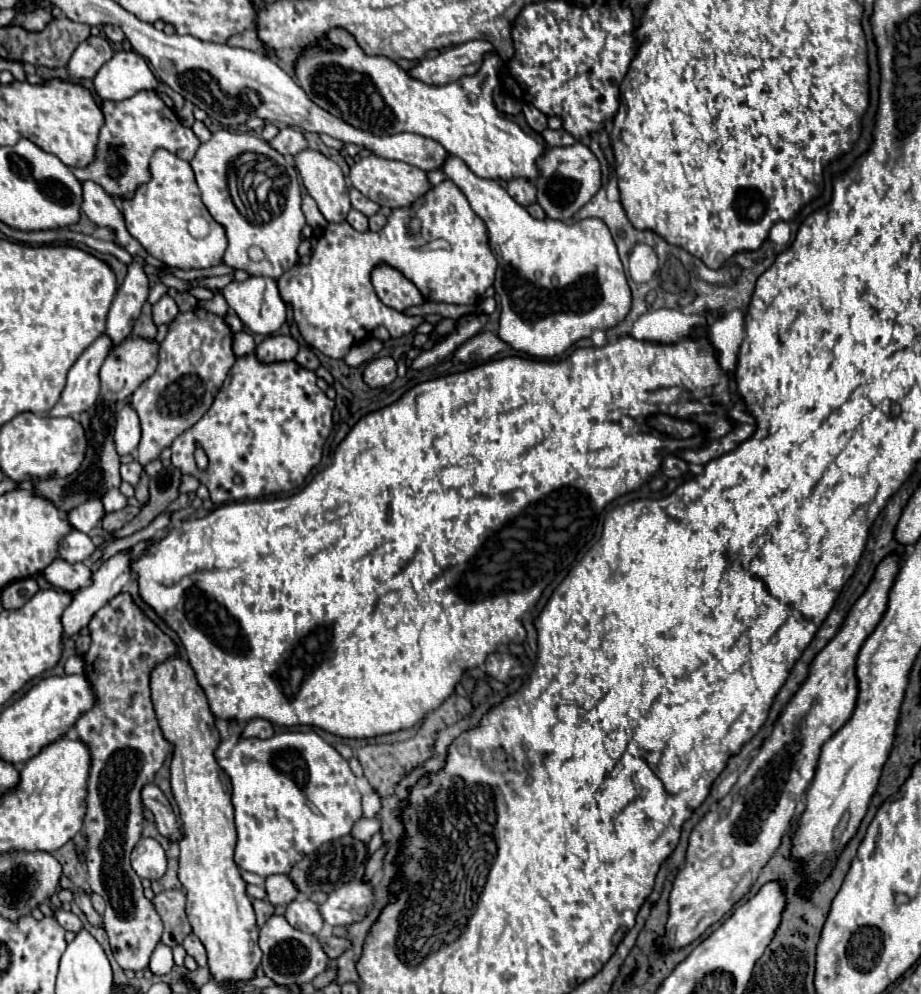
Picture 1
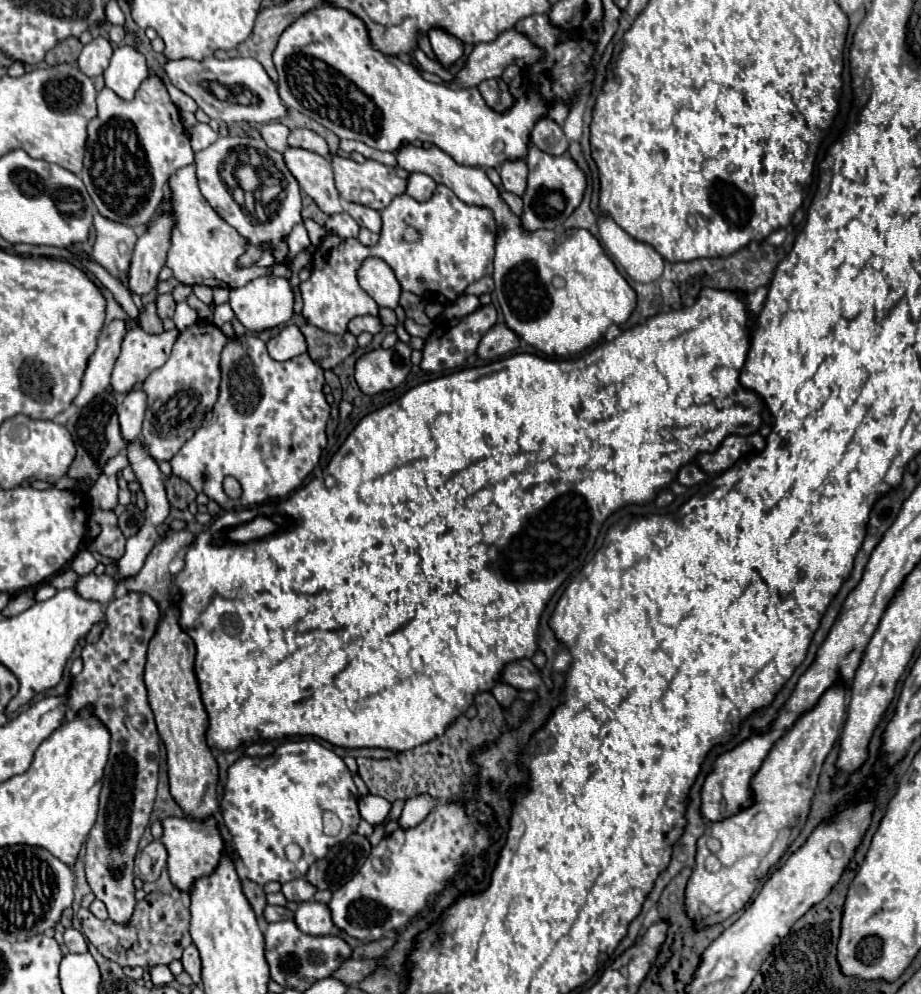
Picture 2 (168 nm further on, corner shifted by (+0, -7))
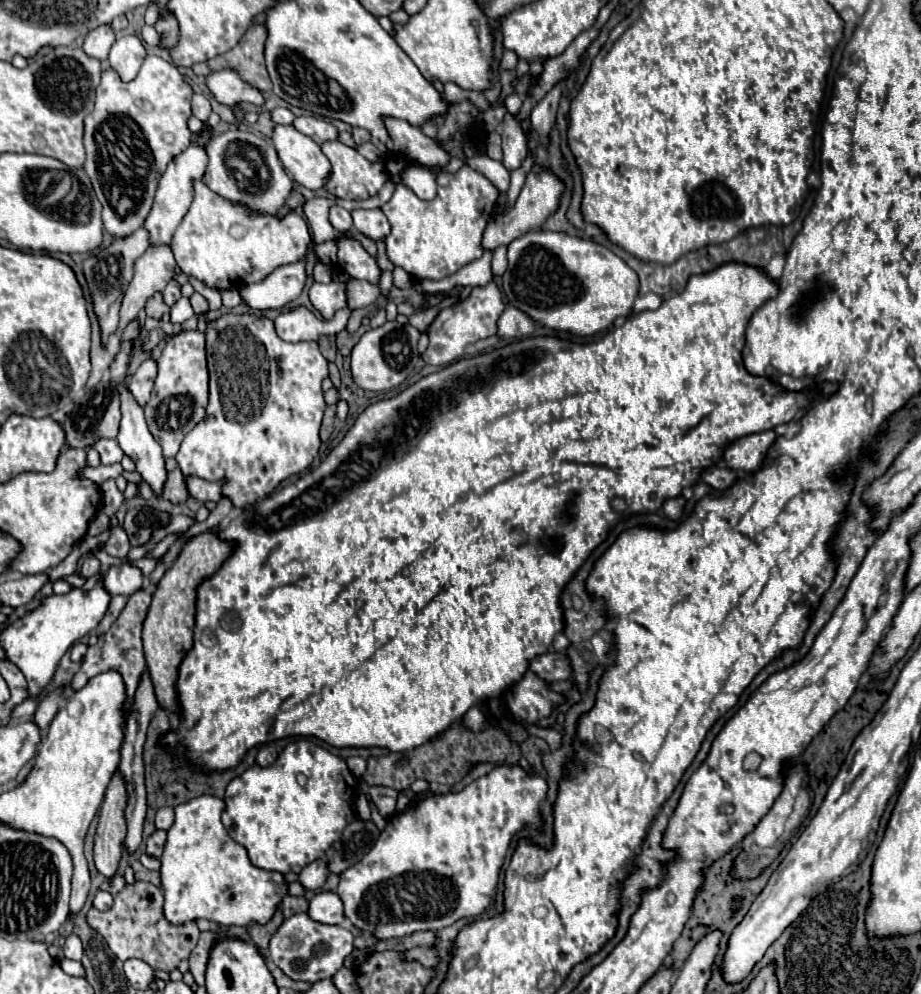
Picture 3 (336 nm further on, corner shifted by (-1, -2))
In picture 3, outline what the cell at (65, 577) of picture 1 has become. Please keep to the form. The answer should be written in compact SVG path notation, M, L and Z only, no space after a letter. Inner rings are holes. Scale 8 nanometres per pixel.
M113 565L103 577L103 587L111 595L131 595L141 589L143 573L131 565Z

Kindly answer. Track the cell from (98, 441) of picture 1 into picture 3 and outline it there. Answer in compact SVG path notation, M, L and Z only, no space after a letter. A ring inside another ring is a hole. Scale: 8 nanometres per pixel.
M101 383L91 393L83 395L83 399L71 409L71 413L63 423L63 429L67 433L67 445L73 449L87 449L87 447L93 447L95 441L103 437L115 439L119 433L119 421L121 421L119 405L121 405L119 391L107 383Z

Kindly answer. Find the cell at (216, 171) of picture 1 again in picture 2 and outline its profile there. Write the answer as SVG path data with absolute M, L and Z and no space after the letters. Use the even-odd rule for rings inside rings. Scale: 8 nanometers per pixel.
M226 136L226 138L218 138L212 146L200 150L196 154L196 176L198 176L198 184L200 184L200 192L204 194L204 198L210 202L210 206L230 224L234 226L244 238L248 238L250 244L260 244L260 242L270 242L274 246L274 258L276 262L282 262L282 258L286 256L286 242L284 242L284 236L290 234L290 230L302 222L302 216L300 216L300 210L302 210L302 200L300 200L300 188L298 188L298 182L296 178L288 172L286 164L284 164L284 158L280 152L276 150L270 150L266 146L266 142L260 138L260 140L254 140L254 138L240 138L240 136ZM236 146L252 146L256 150L260 150L266 158L270 158L276 166L276 170L270 170L268 176L270 176L270 188L268 192L262 190L260 194L260 202L262 202L262 210L256 210L256 212L250 212L246 210L246 206L238 204L236 198L232 196L232 192L228 190L224 178L222 178L222 164L224 160L230 156L230 152L236 148Z

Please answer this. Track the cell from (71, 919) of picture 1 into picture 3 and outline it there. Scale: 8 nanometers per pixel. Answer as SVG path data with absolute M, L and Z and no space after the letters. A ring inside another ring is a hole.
M71 933L67 939L65 939L65 943L63 943L63 951L65 951L65 957L67 959L81 959L83 957L83 943L81 943L81 939L79 939L79 935L75 935L75 933Z

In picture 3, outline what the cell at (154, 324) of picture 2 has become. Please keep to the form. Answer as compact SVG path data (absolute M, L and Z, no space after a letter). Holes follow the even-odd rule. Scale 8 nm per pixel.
M155 293L155 295L147 301L147 305L145 305L145 313L147 313L149 317L157 319L157 321L161 321L163 313L167 313L167 311L169 311L169 307L163 303L161 293Z

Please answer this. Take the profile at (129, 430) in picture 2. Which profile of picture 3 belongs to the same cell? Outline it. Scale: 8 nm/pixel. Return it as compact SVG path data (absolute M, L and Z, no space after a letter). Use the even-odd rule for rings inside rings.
M147 359L141 363L137 373L129 379L129 391L137 405L141 405L141 407L147 405L153 383L155 383L155 375L157 375L157 363L153 359Z

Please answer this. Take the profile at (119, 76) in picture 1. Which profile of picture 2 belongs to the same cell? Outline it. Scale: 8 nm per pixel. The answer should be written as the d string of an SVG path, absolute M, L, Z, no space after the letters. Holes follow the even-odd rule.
M118 46L112 54L110 66L104 70L106 86L110 86L120 98L134 98L138 86L148 76L146 58L134 46Z

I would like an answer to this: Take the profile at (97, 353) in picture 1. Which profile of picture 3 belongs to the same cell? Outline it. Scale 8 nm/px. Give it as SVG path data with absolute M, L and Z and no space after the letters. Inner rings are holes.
M149 247L139 261L135 261L135 275L125 291L123 305L119 311L117 337L123 335L123 329L139 315L145 301L155 293L163 291L169 279L175 275L175 259L169 247Z

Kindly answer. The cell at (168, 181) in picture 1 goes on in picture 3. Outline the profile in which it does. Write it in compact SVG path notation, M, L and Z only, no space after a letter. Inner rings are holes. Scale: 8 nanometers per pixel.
M195 181L193 189L193 203L171 243L175 261L185 275L219 291L241 289L247 283L261 281L281 265L305 259L311 235L307 221L297 213L289 213L283 219L251 215L243 207L215 195L203 181Z

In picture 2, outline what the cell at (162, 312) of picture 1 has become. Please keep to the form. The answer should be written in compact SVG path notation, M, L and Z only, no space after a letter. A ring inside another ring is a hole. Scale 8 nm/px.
M160 294L158 300L156 300L156 306L158 306L158 316L160 318L172 318L174 316L176 302L174 302L172 294Z

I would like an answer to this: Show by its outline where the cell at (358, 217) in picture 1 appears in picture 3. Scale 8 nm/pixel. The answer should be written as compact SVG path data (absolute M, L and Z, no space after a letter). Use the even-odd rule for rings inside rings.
M333 205L329 209L329 221L331 225L337 229L337 231L349 231L353 227L353 221L351 221L351 213L339 205Z

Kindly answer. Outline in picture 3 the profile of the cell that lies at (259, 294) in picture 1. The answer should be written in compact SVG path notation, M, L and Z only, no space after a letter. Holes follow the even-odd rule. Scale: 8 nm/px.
M305 261L281 265L269 273L263 281L245 285L239 289L241 301L251 309L281 309L293 299L297 299L305 287Z

